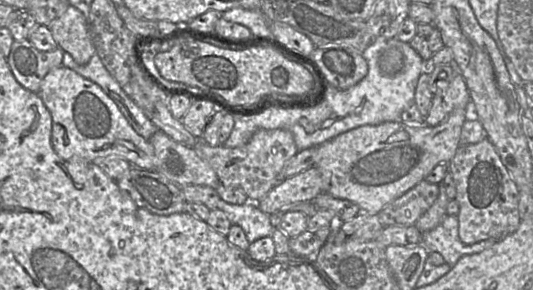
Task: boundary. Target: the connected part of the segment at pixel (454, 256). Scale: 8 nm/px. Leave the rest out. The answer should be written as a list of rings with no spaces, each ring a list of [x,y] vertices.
[[[447,215],[436,228],[422,233],[422,244],[429,253],[441,254],[445,264],[454,266],[461,257],[482,252],[500,240],[486,240],[467,245],[460,240],[458,228],[457,216]]]

